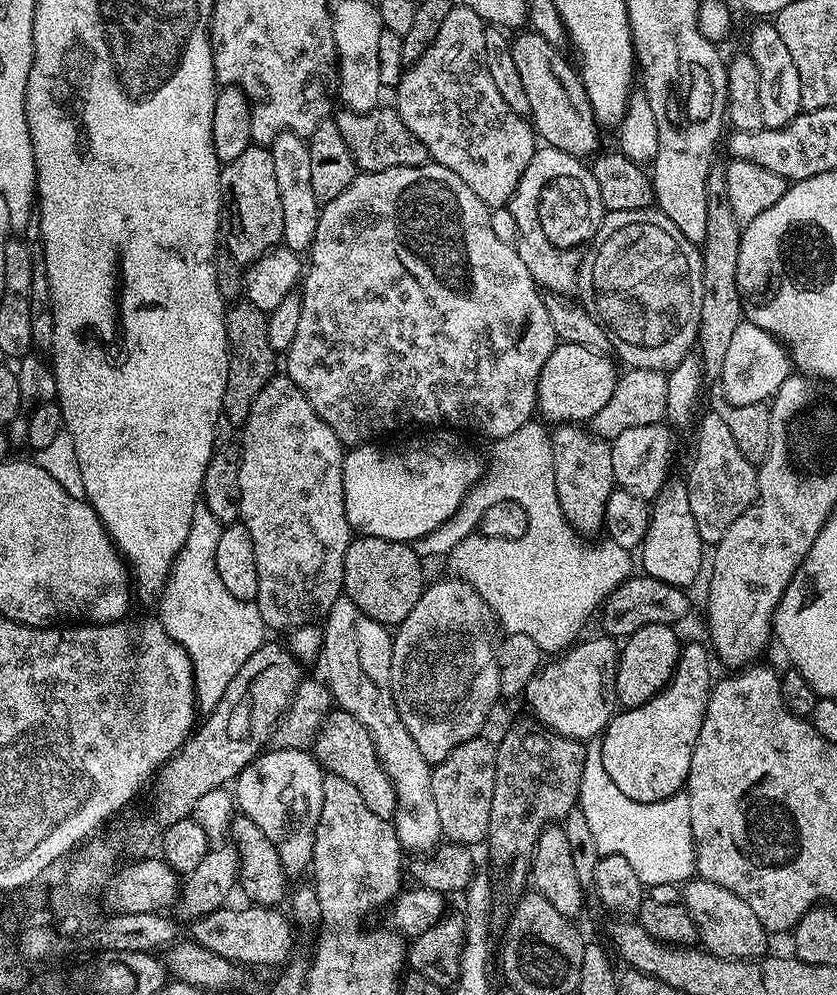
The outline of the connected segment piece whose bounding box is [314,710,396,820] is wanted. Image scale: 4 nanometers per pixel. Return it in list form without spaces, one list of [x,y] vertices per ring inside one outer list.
[[[333,711],[324,721],[320,733],[316,735],[314,755],[325,773],[346,778],[350,786],[355,786],[358,794],[362,794],[366,806],[374,810],[374,814],[378,814],[384,820],[392,820],[395,817],[396,791],[392,780],[384,770],[384,763],[378,758],[376,747],[366,726],[362,726],[358,718],[354,718],[349,712]]]

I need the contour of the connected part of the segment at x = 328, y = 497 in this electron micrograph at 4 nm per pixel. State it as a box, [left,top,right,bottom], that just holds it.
[240,374,354,629]

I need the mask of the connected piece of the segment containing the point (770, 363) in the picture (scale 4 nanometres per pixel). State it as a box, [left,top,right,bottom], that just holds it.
[718,322,790,408]

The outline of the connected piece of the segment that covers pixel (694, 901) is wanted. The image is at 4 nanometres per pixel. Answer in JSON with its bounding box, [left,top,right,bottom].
[682,878,769,958]

